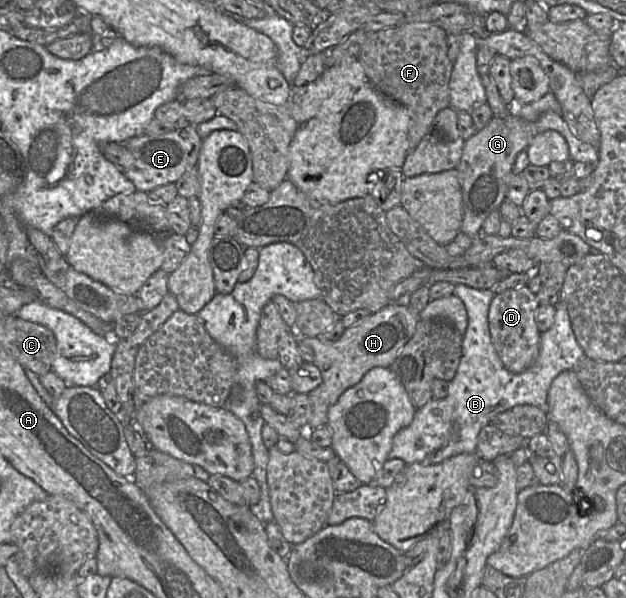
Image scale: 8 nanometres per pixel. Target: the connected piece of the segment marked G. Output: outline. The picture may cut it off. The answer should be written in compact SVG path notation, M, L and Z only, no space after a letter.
M511 112L505 118L493 117L481 130L464 141L463 151L455 170L461 189L462 220L460 231L471 238L481 232L484 220L491 212L499 210L505 200L507 176L517 155L528 147L531 140L546 130L555 130L562 134L569 147L570 161L579 161L594 167L598 162L598 150L578 139L573 134L560 113L546 112L535 121L527 121Z

